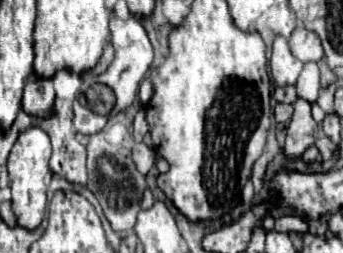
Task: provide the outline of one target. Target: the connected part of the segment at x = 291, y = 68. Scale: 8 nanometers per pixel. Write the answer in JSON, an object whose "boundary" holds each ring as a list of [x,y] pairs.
{"boundary":[[[276,37],[272,45],[272,57],[270,57],[270,73],[274,79],[274,85],[294,85],[304,63],[298,61],[288,47],[288,39]]]}

